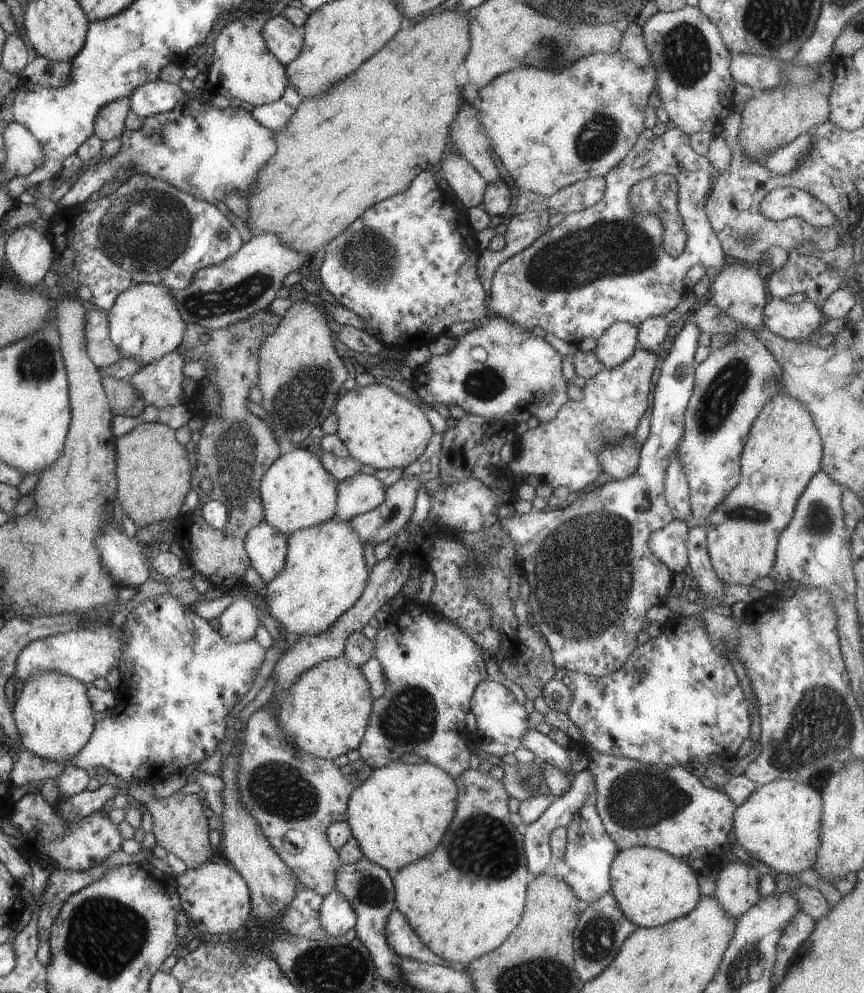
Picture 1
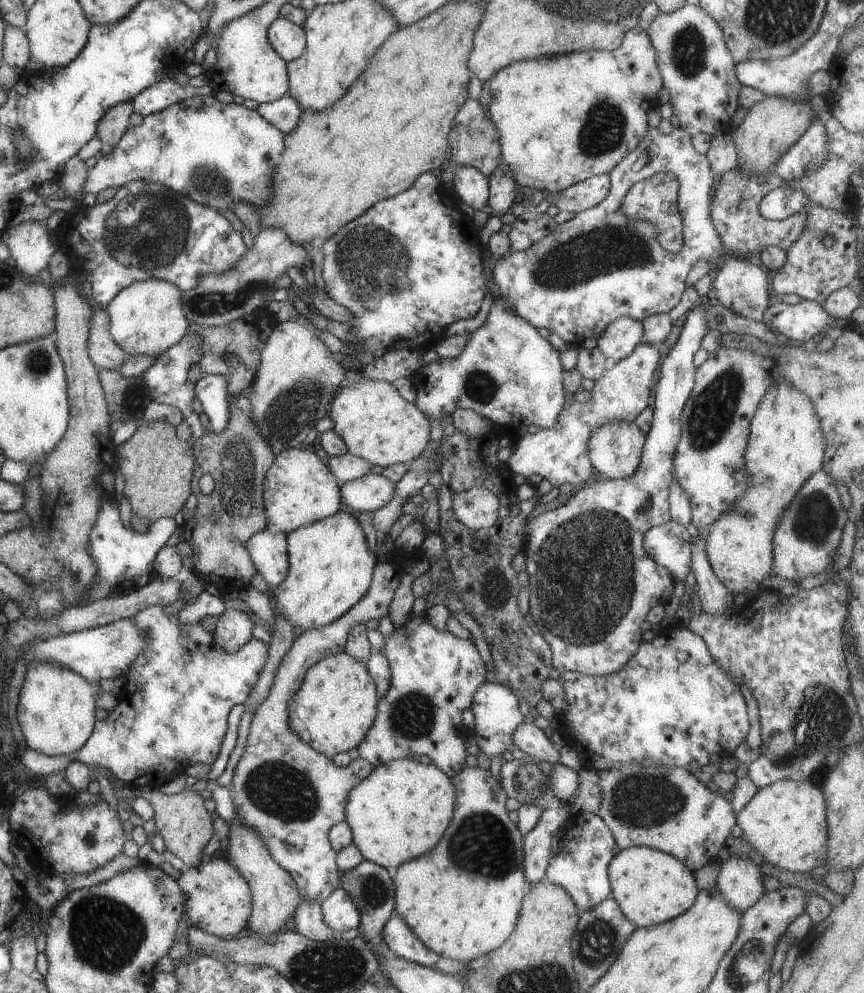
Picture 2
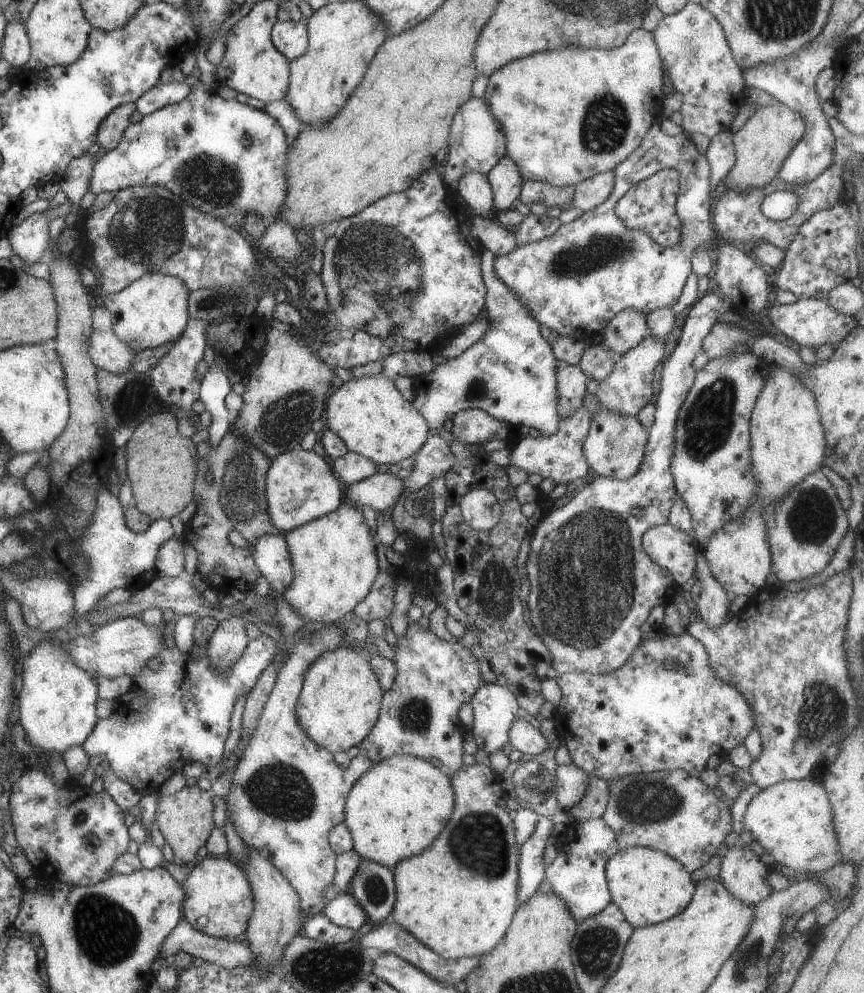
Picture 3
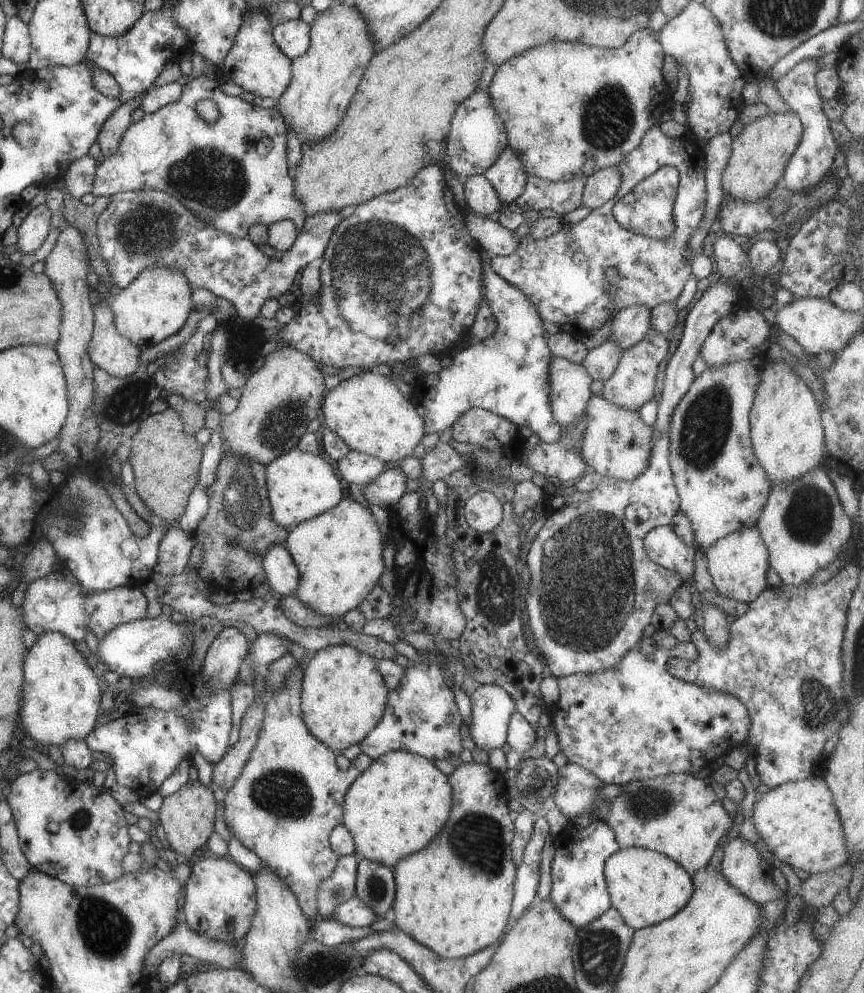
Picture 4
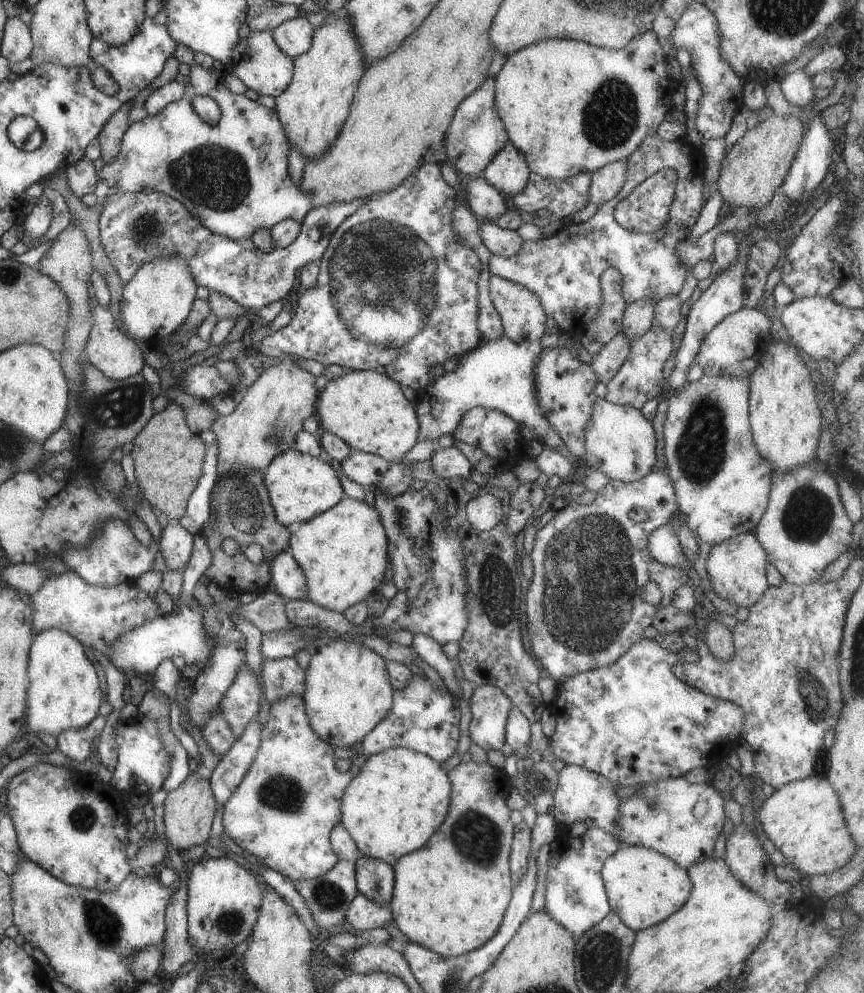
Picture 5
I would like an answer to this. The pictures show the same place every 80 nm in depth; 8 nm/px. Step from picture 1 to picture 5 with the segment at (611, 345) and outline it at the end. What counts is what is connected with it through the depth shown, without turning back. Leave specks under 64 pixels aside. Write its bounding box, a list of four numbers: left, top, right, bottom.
[620,297,654,342]

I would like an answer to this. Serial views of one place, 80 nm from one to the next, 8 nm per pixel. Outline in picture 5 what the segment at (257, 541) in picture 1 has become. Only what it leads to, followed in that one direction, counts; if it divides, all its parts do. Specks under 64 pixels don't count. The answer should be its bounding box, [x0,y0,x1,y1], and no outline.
[268,551,307,600]

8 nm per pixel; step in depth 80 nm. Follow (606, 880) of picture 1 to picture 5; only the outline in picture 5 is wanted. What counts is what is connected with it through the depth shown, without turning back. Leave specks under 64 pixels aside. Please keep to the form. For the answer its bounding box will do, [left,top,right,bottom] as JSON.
[544,823,620,938]

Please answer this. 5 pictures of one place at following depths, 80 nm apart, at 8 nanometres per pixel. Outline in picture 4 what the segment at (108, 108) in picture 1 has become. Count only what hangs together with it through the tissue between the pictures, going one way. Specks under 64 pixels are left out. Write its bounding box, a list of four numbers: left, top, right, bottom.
[96,94,143,157]

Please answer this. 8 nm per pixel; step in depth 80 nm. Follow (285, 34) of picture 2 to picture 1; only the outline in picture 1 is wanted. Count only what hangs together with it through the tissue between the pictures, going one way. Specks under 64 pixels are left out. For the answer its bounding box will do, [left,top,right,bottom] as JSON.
[261,14,303,65]

